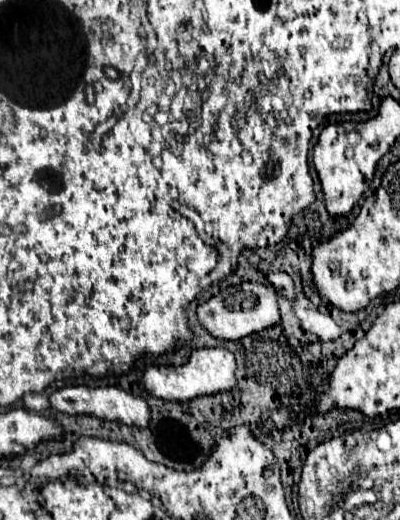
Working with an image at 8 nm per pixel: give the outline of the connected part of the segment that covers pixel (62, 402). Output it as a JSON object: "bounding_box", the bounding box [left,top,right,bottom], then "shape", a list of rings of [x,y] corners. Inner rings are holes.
{"bounding_box":[51,387,151,429],"shape":[[[65,387],[61,391],[55,391],[51,395],[51,407],[67,413],[67,415],[77,415],[77,413],[87,413],[87,415],[95,415],[101,419],[109,419],[109,421],[119,421],[125,425],[135,425],[145,429],[147,423],[151,423],[151,407],[149,403],[133,393],[121,391],[117,387]]]}

